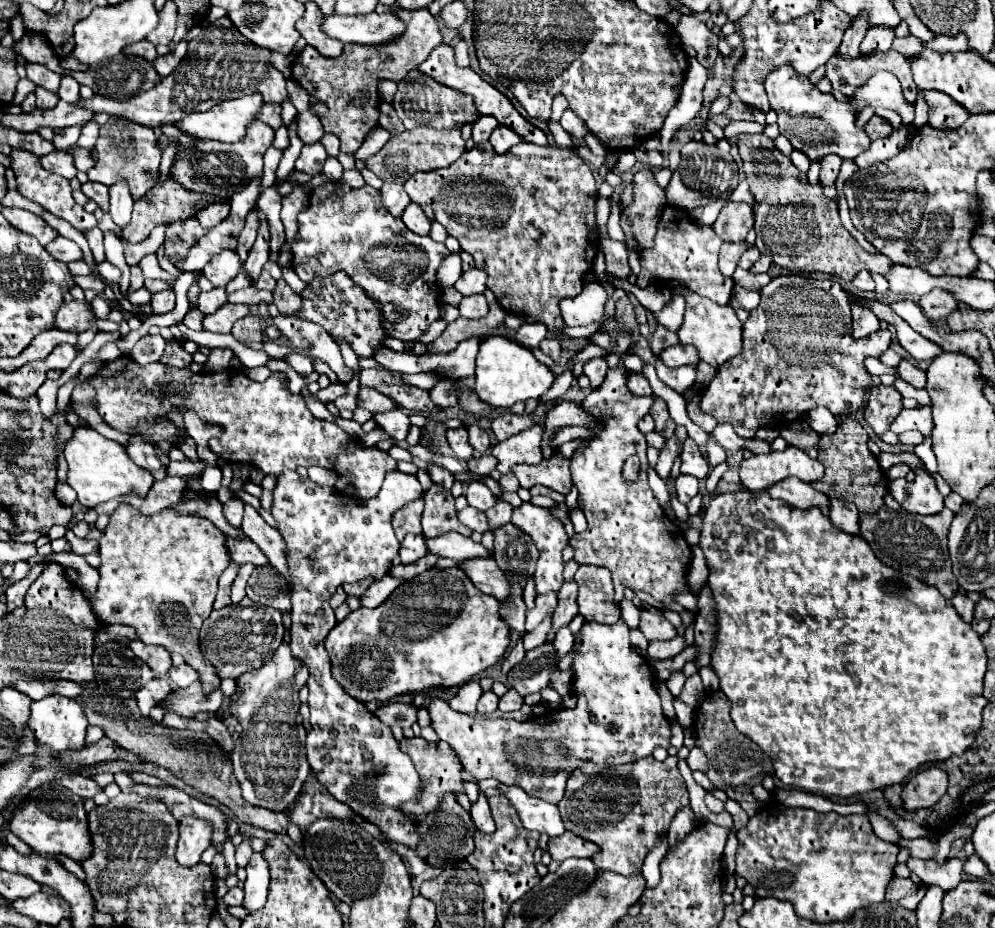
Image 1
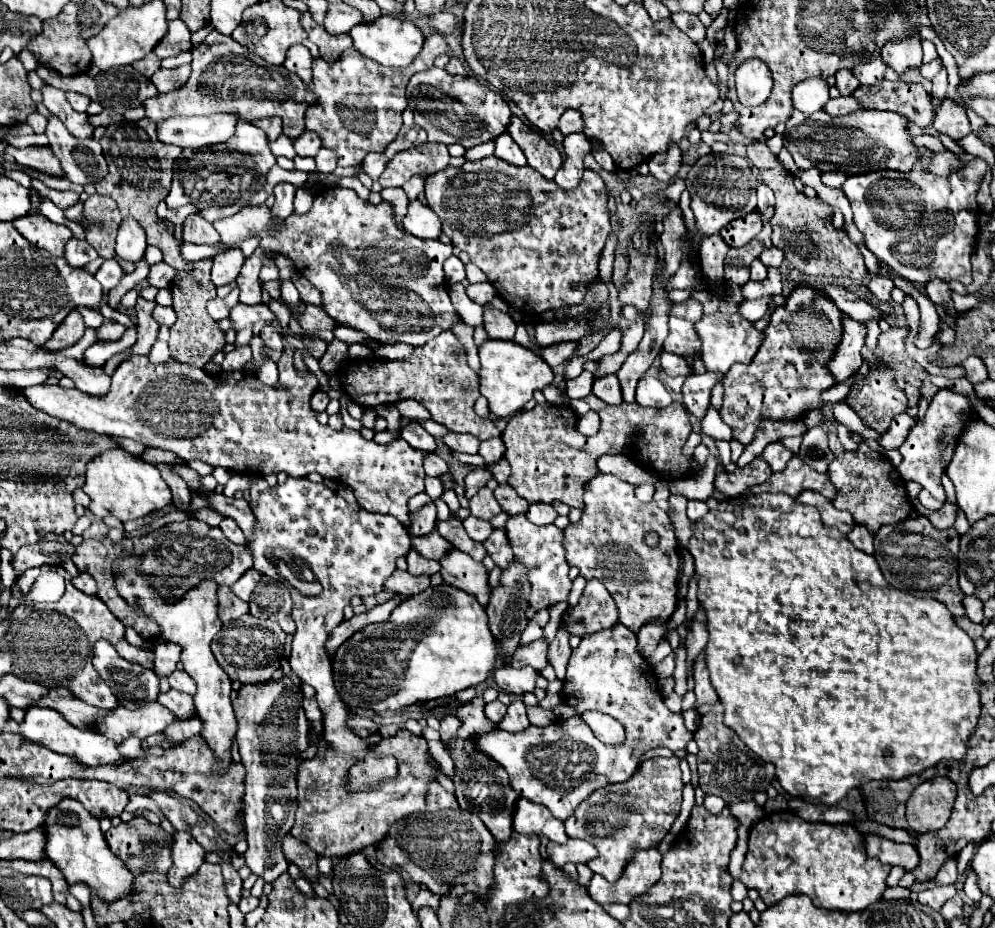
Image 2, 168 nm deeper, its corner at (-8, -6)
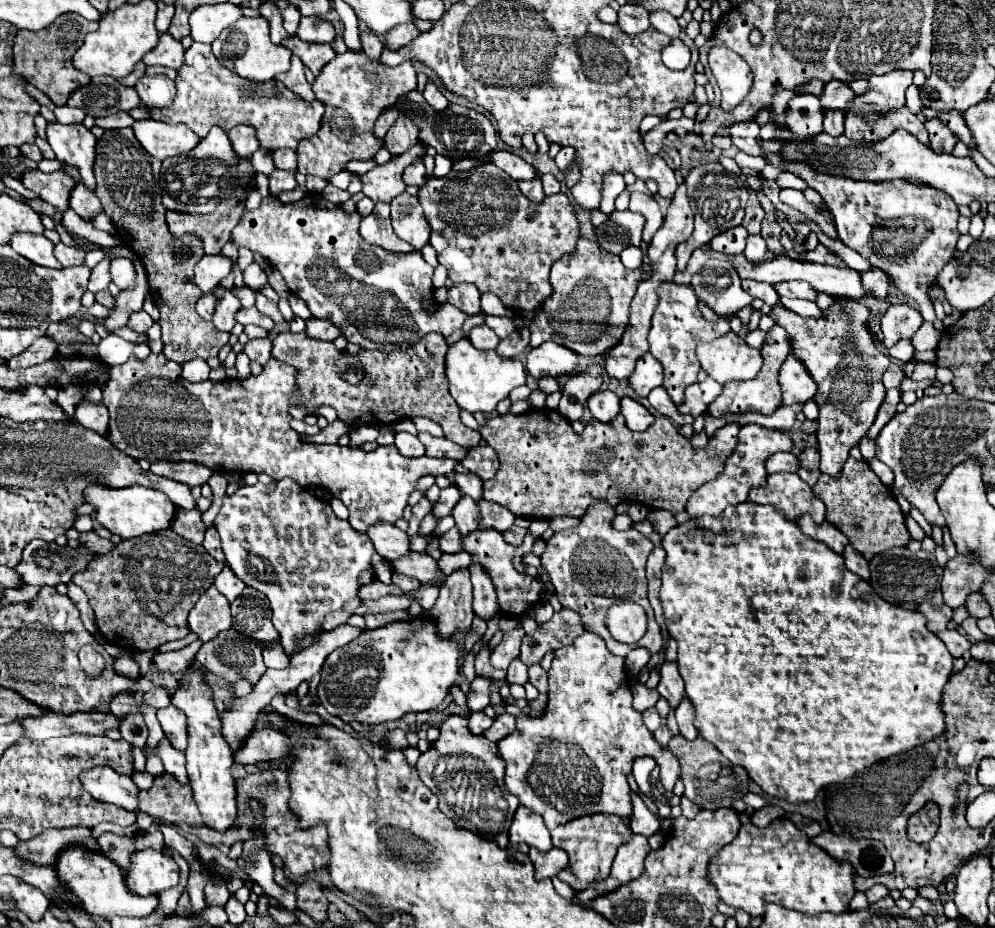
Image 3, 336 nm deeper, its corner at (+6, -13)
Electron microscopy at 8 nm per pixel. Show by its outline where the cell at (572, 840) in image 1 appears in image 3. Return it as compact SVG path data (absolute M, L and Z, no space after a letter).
M531 847L529 859L535 865L535 877L537 879L555 877L569 863L569 855L565 855L565 851L561 851L561 849L551 849L547 853L541 853L541 851Z

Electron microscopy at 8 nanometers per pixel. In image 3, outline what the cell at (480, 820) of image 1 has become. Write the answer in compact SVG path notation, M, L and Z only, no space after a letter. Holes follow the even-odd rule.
M449 715L439 729L441 737L431 743L429 751L421 753L417 761L421 781L437 795L439 809L457 825L463 825L465 829L471 829L475 833L491 833L495 839L507 837L519 801L517 797L507 793L503 785L505 763L497 757L495 743L491 743L483 735L473 735L467 727L467 717L463 715ZM457 791L467 791L465 803L467 807L471 807L467 811L471 811L475 819L457 821Z

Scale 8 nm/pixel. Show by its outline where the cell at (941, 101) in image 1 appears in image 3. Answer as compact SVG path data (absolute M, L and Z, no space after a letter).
M939 117L927 119L925 129L929 133L929 147L935 153L951 153L953 151L955 143L957 143L957 137Z

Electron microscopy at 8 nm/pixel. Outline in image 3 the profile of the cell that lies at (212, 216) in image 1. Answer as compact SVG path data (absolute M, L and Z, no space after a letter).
M307 193L301 201L285 205L275 197L265 197L259 209L243 213L241 221L233 229L231 241L237 247L249 247L253 253L265 257L283 275L289 291L307 303L313 317L329 319L347 341L359 345L361 349L405 351L431 331L449 337L455 329L461 329L463 321L469 315L461 313L453 305L437 305L437 309L433 309L433 315L425 313L421 301L433 297L433 267L425 263L421 253L391 253L369 245L359 235L359 223L361 215L357 213L357 207L351 199L343 205L337 205L325 201L319 193Z

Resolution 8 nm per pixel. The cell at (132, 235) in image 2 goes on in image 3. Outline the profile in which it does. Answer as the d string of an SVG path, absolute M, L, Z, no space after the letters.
M129 257L111 259L111 279L119 289L129 289L135 283L135 267Z

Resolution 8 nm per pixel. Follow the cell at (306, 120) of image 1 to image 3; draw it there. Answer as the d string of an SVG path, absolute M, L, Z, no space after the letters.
M275 149L273 161L275 161L277 169L285 169L289 173L297 171L297 151L293 151L293 149Z

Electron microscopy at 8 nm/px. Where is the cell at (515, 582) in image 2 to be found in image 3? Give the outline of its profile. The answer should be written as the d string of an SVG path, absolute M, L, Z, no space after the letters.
M485 641L483 647L481 647L481 651L479 651L477 657L475 657L475 671L477 671L477 675L493 677L493 679L497 679L497 681L499 681L499 679L505 679L505 671L503 671L503 669L495 669L495 667L491 665L489 657L491 657L491 647L489 647L489 641Z

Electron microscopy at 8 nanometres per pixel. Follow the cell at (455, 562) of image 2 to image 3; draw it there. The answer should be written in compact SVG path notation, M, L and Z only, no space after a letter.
M411 551L409 555L401 557L401 561L393 561L391 567L395 573L415 577L421 583L429 583L429 585L443 585L445 583L445 575L439 569L439 563L427 551L421 551L421 553Z

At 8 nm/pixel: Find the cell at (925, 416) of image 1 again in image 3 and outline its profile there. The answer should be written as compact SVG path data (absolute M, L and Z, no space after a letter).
M863 437L863 439L859 441L859 449L861 449L863 459L875 459L875 457L877 457L877 441L875 441L875 439Z

